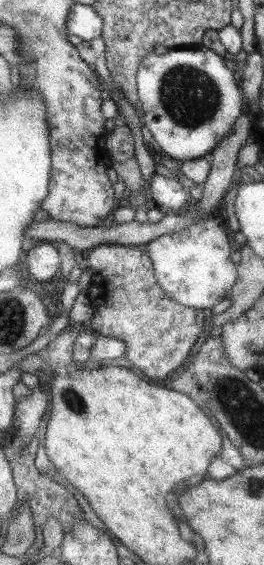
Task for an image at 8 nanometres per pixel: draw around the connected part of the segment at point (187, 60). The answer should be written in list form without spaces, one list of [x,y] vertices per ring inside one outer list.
[[[204,47],[168,49],[164,54],[145,55],[136,72],[136,93],[141,102],[143,127],[149,130],[155,144],[175,161],[209,156],[230,134],[236,118],[244,111],[238,77],[227,69],[222,57]]]

